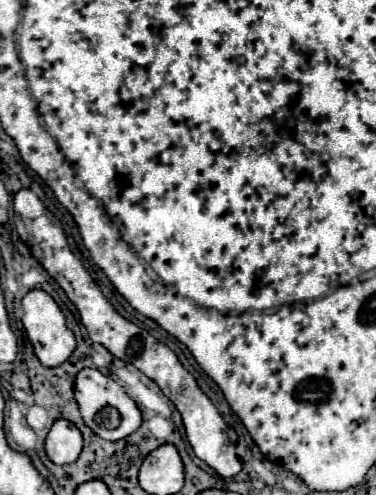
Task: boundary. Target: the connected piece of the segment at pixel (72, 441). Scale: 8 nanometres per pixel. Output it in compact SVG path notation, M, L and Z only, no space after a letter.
M56 420L46 436L46 454L48 458L62 466L72 464L82 450L82 434L80 430L68 420Z

